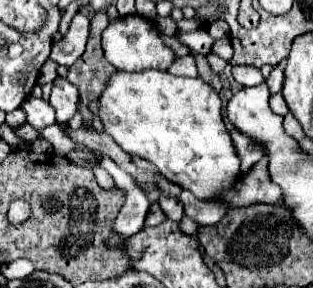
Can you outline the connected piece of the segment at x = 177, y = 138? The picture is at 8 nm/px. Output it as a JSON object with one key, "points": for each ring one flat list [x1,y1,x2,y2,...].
{"points":[[152,69,140,73,116,71,114,77,110,77,108,89,104,89,100,97,100,119,104,123,104,131,108,131,108,135,126,153,152,161,168,181,194,193,200,201,214,201,240,181,240,159,222,119,222,101,212,85,204,83,200,77,174,77,168,71]]}

